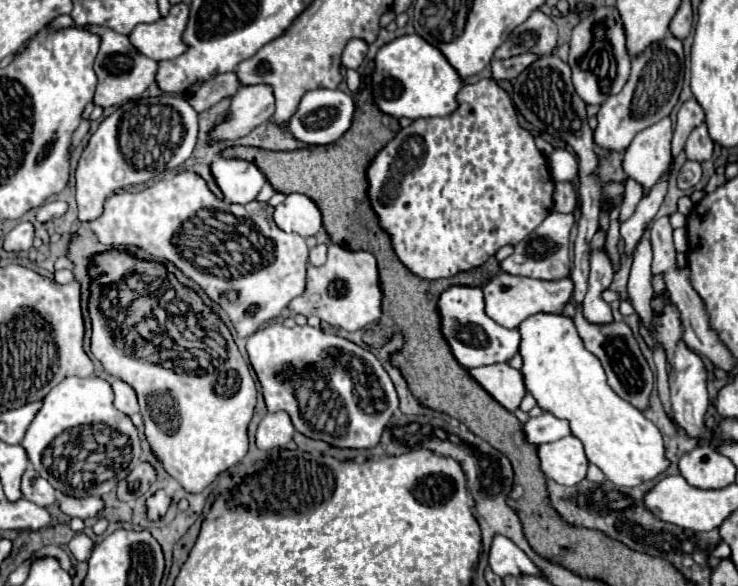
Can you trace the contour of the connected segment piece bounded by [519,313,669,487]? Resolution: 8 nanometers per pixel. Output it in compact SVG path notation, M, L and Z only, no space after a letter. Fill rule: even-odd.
M535 313L533 317L527 317L519 325L519 333L521 333L519 355L523 357L521 375L523 375L527 391L535 397L537 405L543 411L569 421L571 435L575 435L583 443L587 459L593 465L597 465L611 483L633 487L643 481L655 479L659 473L663 473L669 467L669 461L665 459L661 431L637 407L621 399L607 385L607 377L601 367L601 361L597 361L597 357L593 357L593 353L585 349L585 343L581 341L577 333L573 317L563 313Z

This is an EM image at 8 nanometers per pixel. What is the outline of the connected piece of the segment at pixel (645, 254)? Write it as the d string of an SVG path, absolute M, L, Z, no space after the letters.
M647 227L641 241L635 247L633 265L631 265L629 281L627 281L627 297L647 327L651 325L651 313L653 313L651 309L651 297L653 297L651 261L653 261L653 249L651 249L651 237L649 237L649 227Z

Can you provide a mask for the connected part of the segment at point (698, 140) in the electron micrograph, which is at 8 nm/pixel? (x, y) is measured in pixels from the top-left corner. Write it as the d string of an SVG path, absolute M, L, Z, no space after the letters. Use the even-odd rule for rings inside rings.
M701 123L697 129L691 131L687 143L685 143L685 153L687 153L687 159L693 159L693 161L707 161L711 159L713 155L713 139L709 137L709 131L707 131L707 125Z

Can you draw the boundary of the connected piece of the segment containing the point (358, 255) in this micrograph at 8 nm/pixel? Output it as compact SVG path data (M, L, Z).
M329 245L327 263L307 269L307 287L303 295L289 303L289 309L301 315L317 315L321 321L357 331L381 317L381 289L375 257L367 251L347 251L339 245Z

